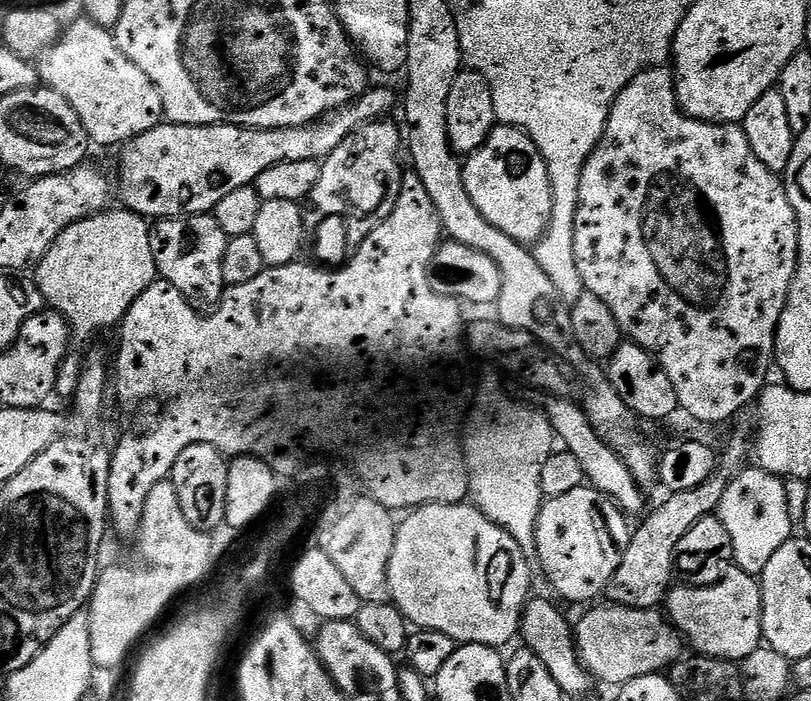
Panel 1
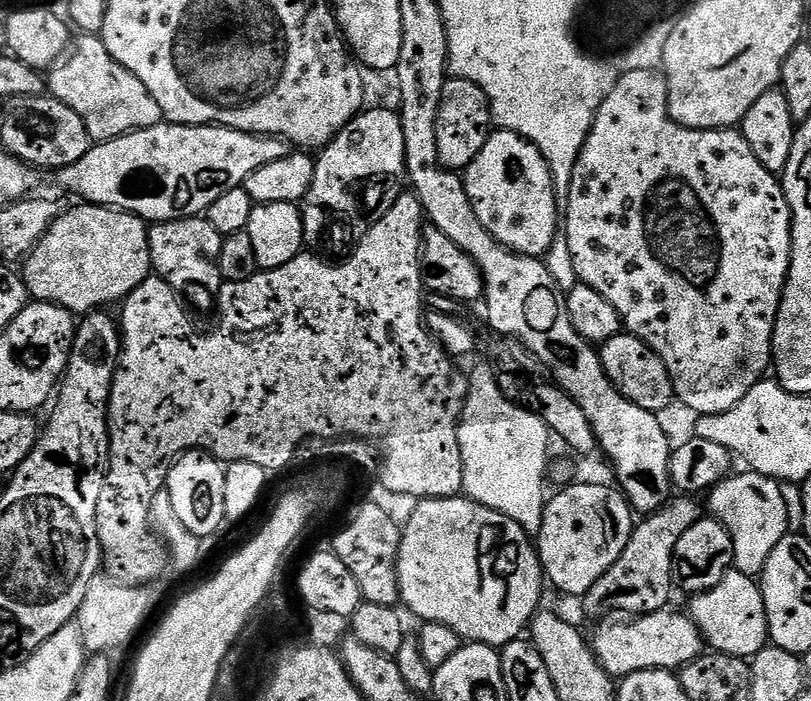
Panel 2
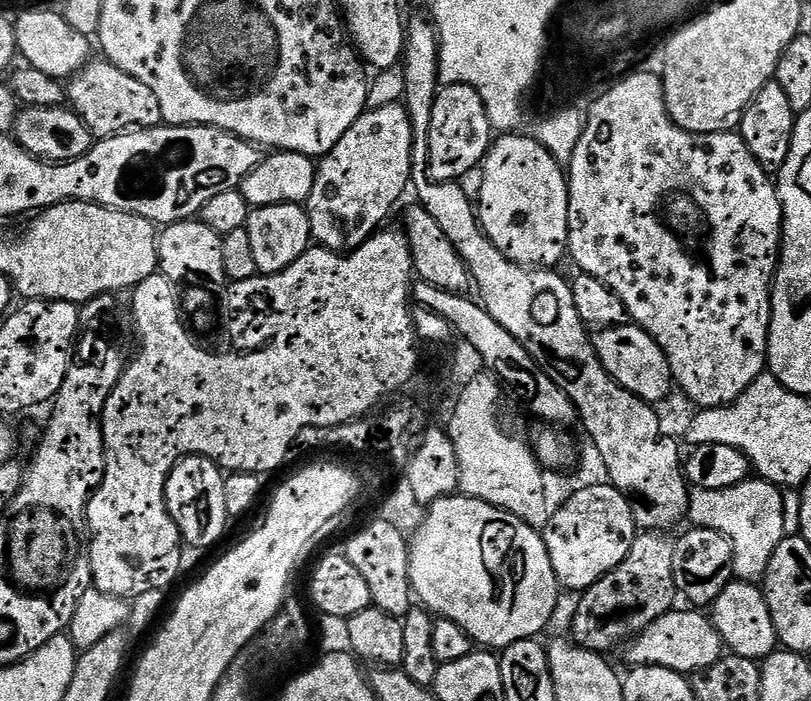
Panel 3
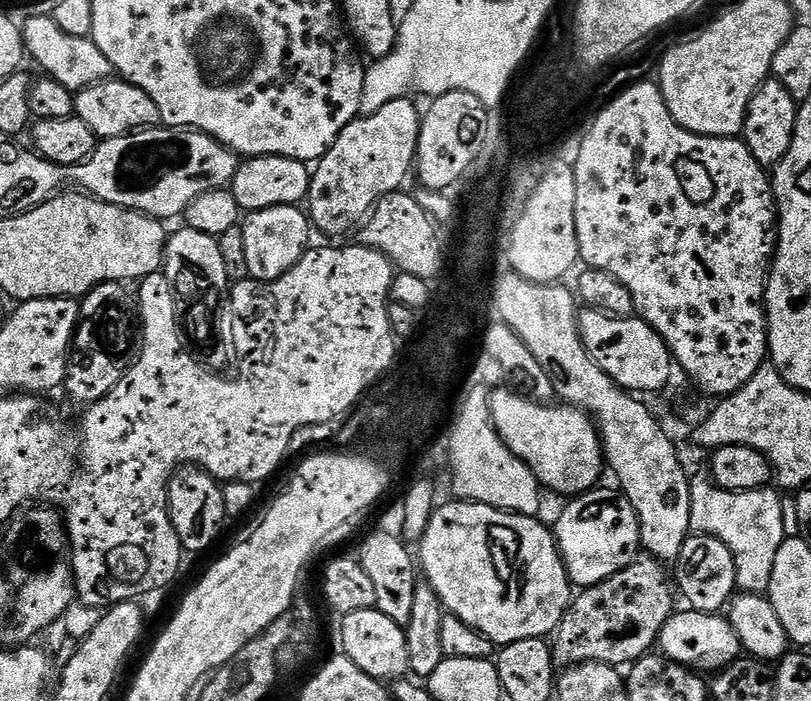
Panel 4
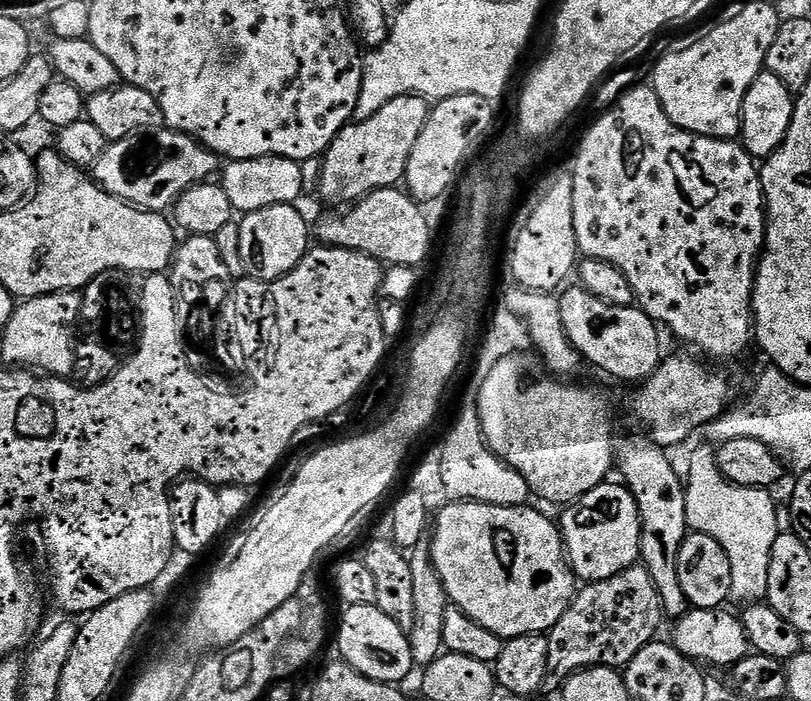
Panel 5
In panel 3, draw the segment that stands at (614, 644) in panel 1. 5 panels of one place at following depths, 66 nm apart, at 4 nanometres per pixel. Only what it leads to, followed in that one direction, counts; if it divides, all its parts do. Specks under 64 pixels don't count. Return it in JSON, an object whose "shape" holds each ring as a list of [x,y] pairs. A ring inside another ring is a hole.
{"shape":[[[671,610],[649,625],[627,645],[629,665],[656,664],[675,672],[695,674],[706,666],[718,662],[722,655],[720,632],[703,611],[678,612]]]}

